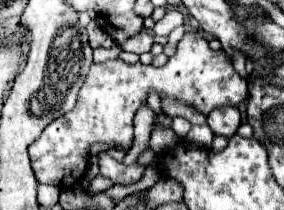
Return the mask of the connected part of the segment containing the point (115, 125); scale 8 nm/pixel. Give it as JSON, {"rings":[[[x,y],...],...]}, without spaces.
{"rings":[[[186,32],[178,44],[176,54],[160,68],[154,68],[152,64],[144,66],[140,62],[126,64],[120,58],[108,60],[102,64],[92,64],[88,76],[84,80],[84,86],[80,88],[76,108],[72,112],[68,112],[66,116],[60,116],[58,120],[54,120],[50,126],[46,126],[46,130],[40,134],[40,138],[28,148],[36,180],[40,184],[52,184],[58,188],[70,188],[74,184],[80,184],[80,180],[84,178],[84,172],[86,172],[90,144],[94,144],[94,142],[110,142],[110,144],[118,144],[120,150],[128,150],[132,146],[132,138],[134,138],[132,118],[134,118],[136,110],[146,104],[150,90],[156,90],[160,94],[160,98],[184,100],[186,104],[194,106],[198,112],[208,114],[214,108],[238,106],[240,102],[244,102],[248,96],[248,82],[234,70],[230,58],[222,50],[218,50],[218,52],[210,50],[208,42],[198,32]]]}

